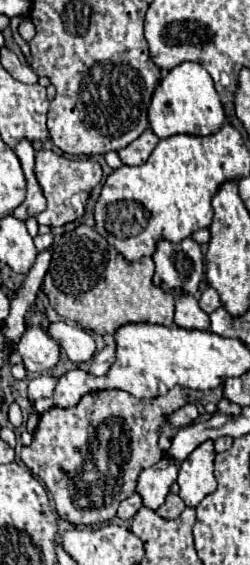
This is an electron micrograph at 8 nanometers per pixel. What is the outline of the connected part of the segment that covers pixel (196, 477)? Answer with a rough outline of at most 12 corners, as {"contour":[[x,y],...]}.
{"contour":[[214,441],[180,465],[180,497],[196,507],[216,489]]}

